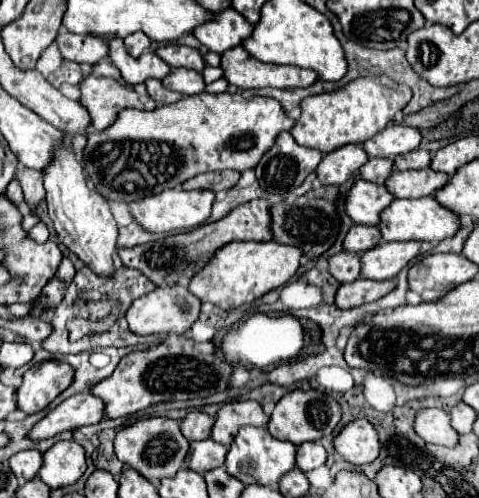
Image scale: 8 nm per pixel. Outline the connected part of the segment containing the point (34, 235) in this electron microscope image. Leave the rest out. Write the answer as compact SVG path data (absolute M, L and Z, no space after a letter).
M39 222L30 231L28 231L27 235L38 243L44 243L49 237L49 230L45 223Z

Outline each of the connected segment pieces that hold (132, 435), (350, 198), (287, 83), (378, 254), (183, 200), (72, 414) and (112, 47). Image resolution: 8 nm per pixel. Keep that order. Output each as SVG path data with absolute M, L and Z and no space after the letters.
M161 416L139 420L139 422L123 428L123 430L119 430L117 436L115 436L115 454L117 454L117 458L123 464L127 464L127 466L135 468L137 472L141 472L141 476L145 476L151 482L159 482L161 478L175 476L177 470L183 468L187 448L189 448L189 442L181 434L179 422L169 420L169 418L161 418Z
M357 180L345 198L345 212L353 224L377 224L379 212L393 200L383 186Z
M243 46L229 48L227 52L221 54L221 70L223 78L241 90L265 88L265 86L305 88L317 80L315 72L311 70L259 62L253 56L249 56L249 52Z
M381 242L361 254L361 276L369 280L389 280L417 254L425 254L427 250L431 250L427 242Z
M165 190L157 196L149 196L141 202L131 202L131 214L137 224L141 224L145 230L151 232L173 232L173 230L191 230L195 226L201 226L207 222L211 214L215 194L211 190Z
M89 392L75 394L49 410L43 420L39 420L29 432L29 440L45 440L65 430L77 430L103 420L103 402Z
M119 38L109 40L109 58L119 68L121 76L125 78L127 84L141 84L147 78L161 80L171 70L159 56L155 56L155 52L147 52L141 58L129 56L123 40L119 40Z

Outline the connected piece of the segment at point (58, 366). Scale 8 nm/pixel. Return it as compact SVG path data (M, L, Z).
M45 360L23 374L23 382L15 392L17 410L35 414L43 410L59 392L71 384L71 366L59 360Z

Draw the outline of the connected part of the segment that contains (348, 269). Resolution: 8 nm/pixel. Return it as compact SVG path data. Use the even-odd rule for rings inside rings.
M339 252L335 256L331 256L329 260L329 274L345 284L345 282L353 282L359 278L359 254L353 252Z

